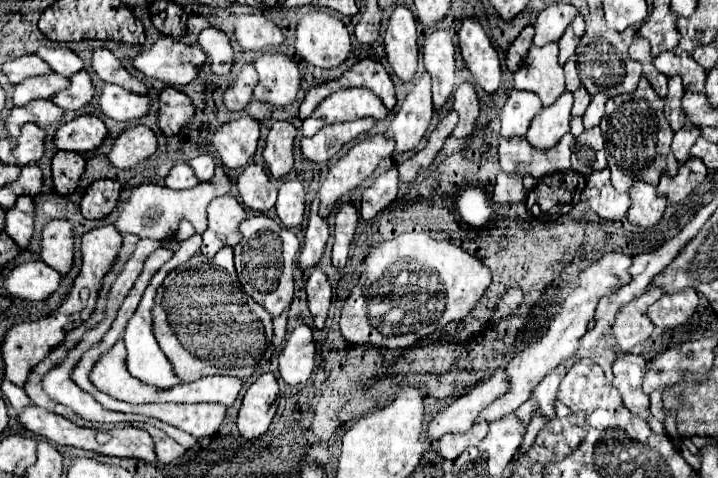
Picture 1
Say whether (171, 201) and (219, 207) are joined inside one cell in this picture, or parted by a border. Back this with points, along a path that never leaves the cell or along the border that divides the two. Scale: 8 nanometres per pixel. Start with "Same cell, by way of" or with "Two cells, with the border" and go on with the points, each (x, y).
Two cells, with the border (202, 235), (208, 229), (207, 207), (210, 205), (210, 202), (212, 202), (214, 198), (219, 198), (220, 196), (232, 193)

